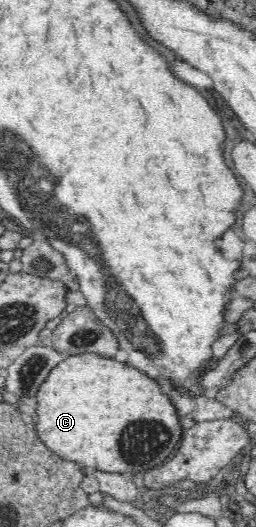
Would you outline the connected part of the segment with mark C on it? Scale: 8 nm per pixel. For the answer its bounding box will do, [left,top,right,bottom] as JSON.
[34,352,181,474]

